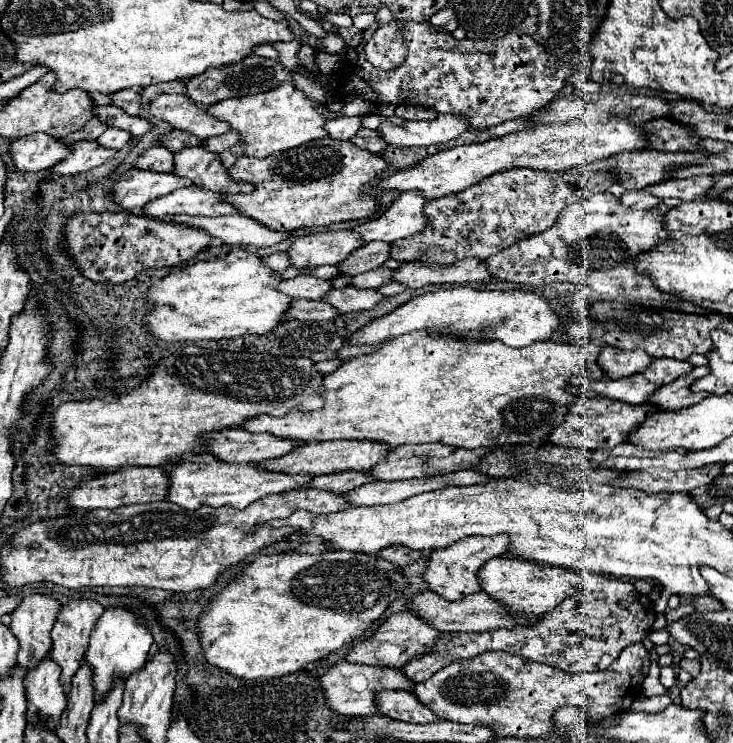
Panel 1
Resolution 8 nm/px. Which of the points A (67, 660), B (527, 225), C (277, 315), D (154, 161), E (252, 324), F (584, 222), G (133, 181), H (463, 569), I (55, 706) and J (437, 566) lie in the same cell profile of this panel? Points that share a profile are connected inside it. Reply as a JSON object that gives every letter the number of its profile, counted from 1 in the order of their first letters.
{"A":1,"B":2,"C":3,"D":4,"E":3,"F":5,"G":6,"H":7,"I":8,"J":7}

